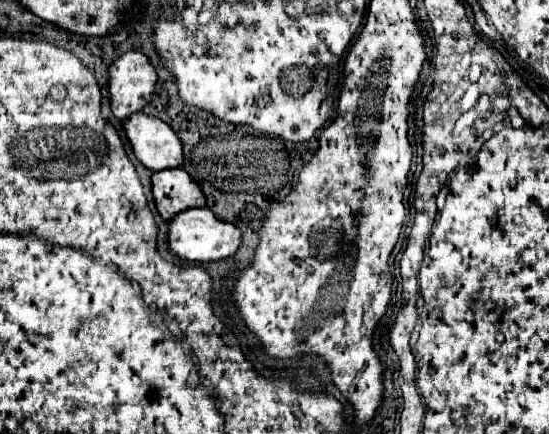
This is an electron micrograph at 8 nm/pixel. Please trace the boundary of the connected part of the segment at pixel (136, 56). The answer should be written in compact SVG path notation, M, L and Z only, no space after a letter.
M128 51L108 67L110 107L116 119L124 119L142 111L154 95L156 71L148 57L138 51Z

